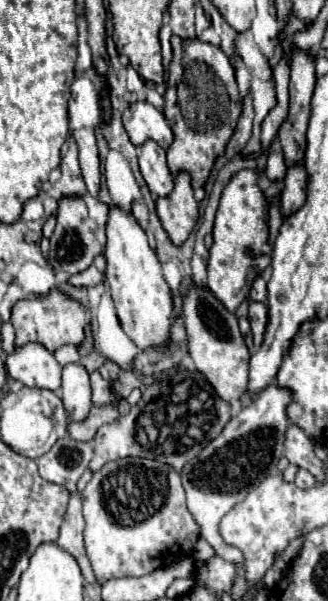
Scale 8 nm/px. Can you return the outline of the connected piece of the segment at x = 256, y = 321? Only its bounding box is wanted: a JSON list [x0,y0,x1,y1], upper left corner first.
[248,302,268,346]

